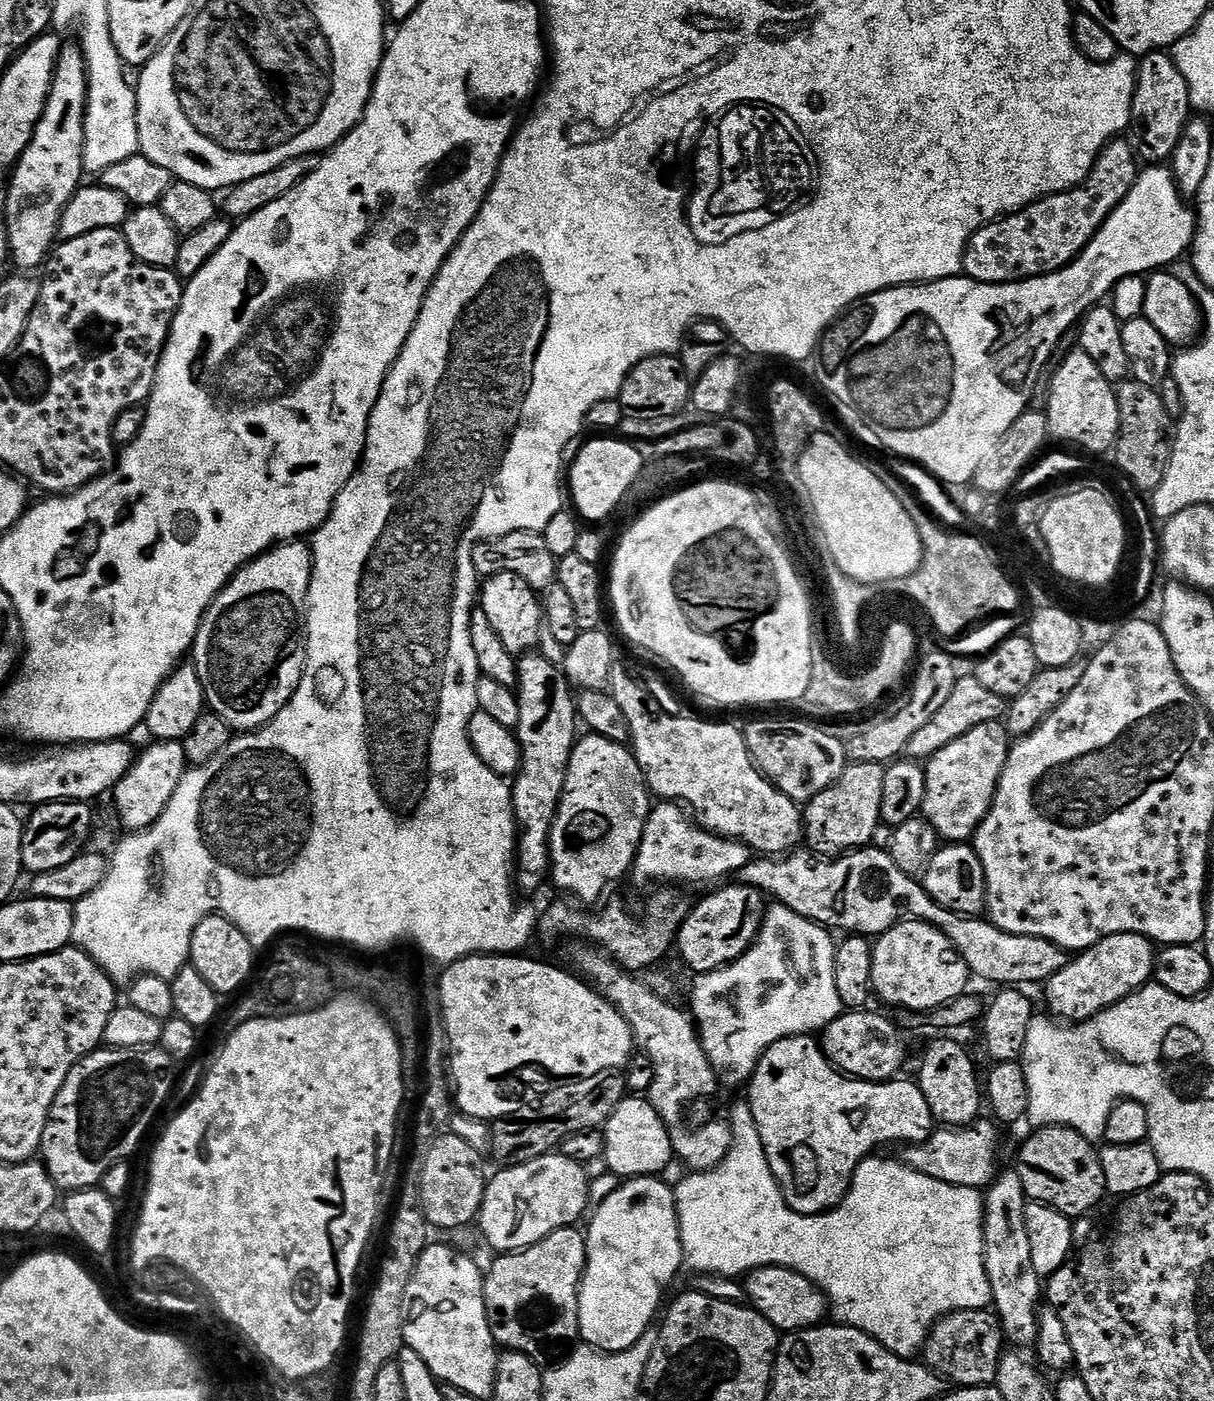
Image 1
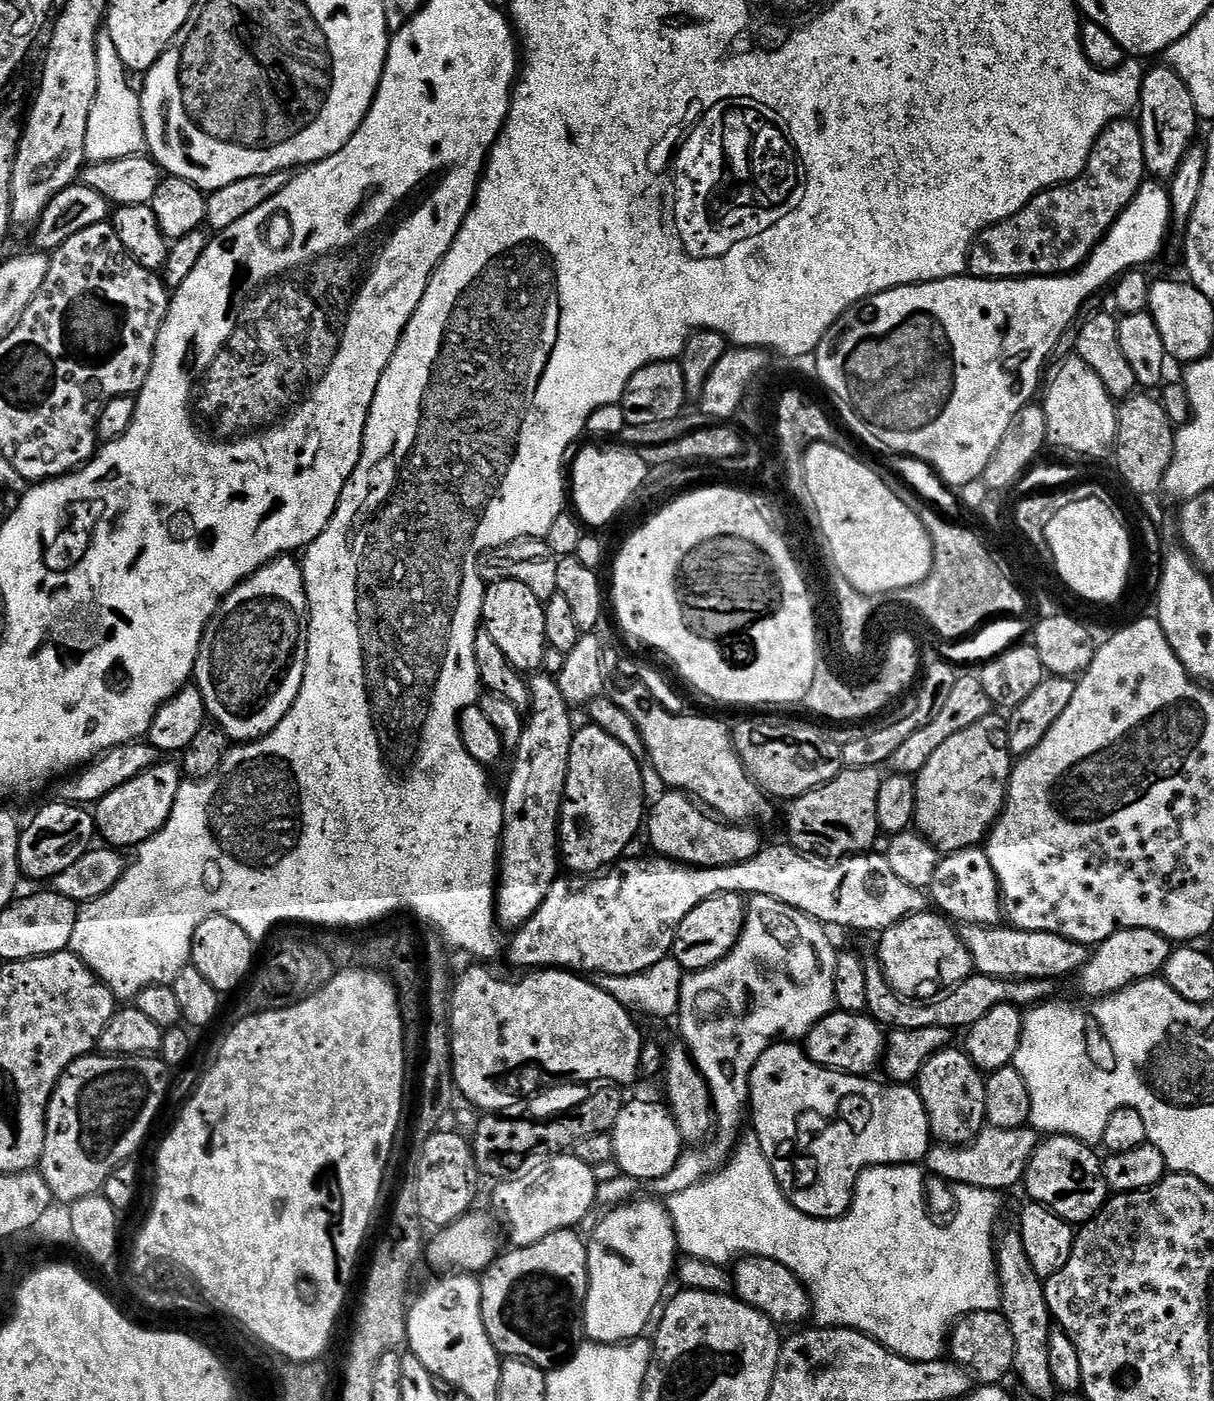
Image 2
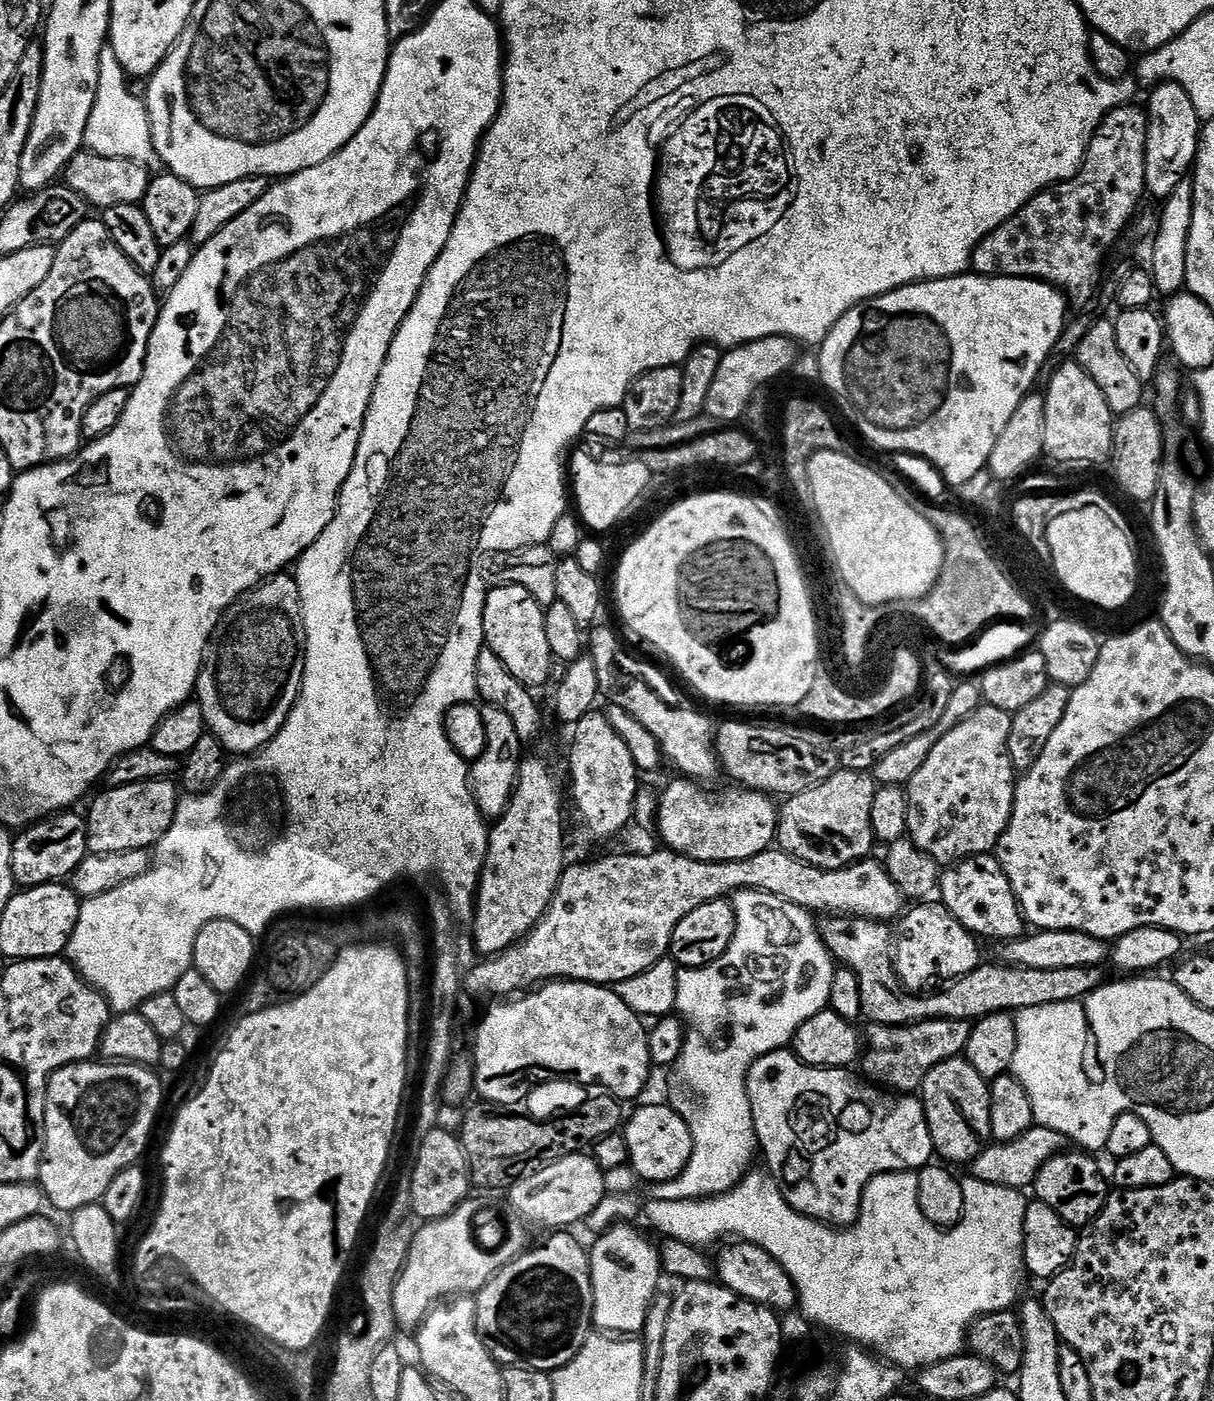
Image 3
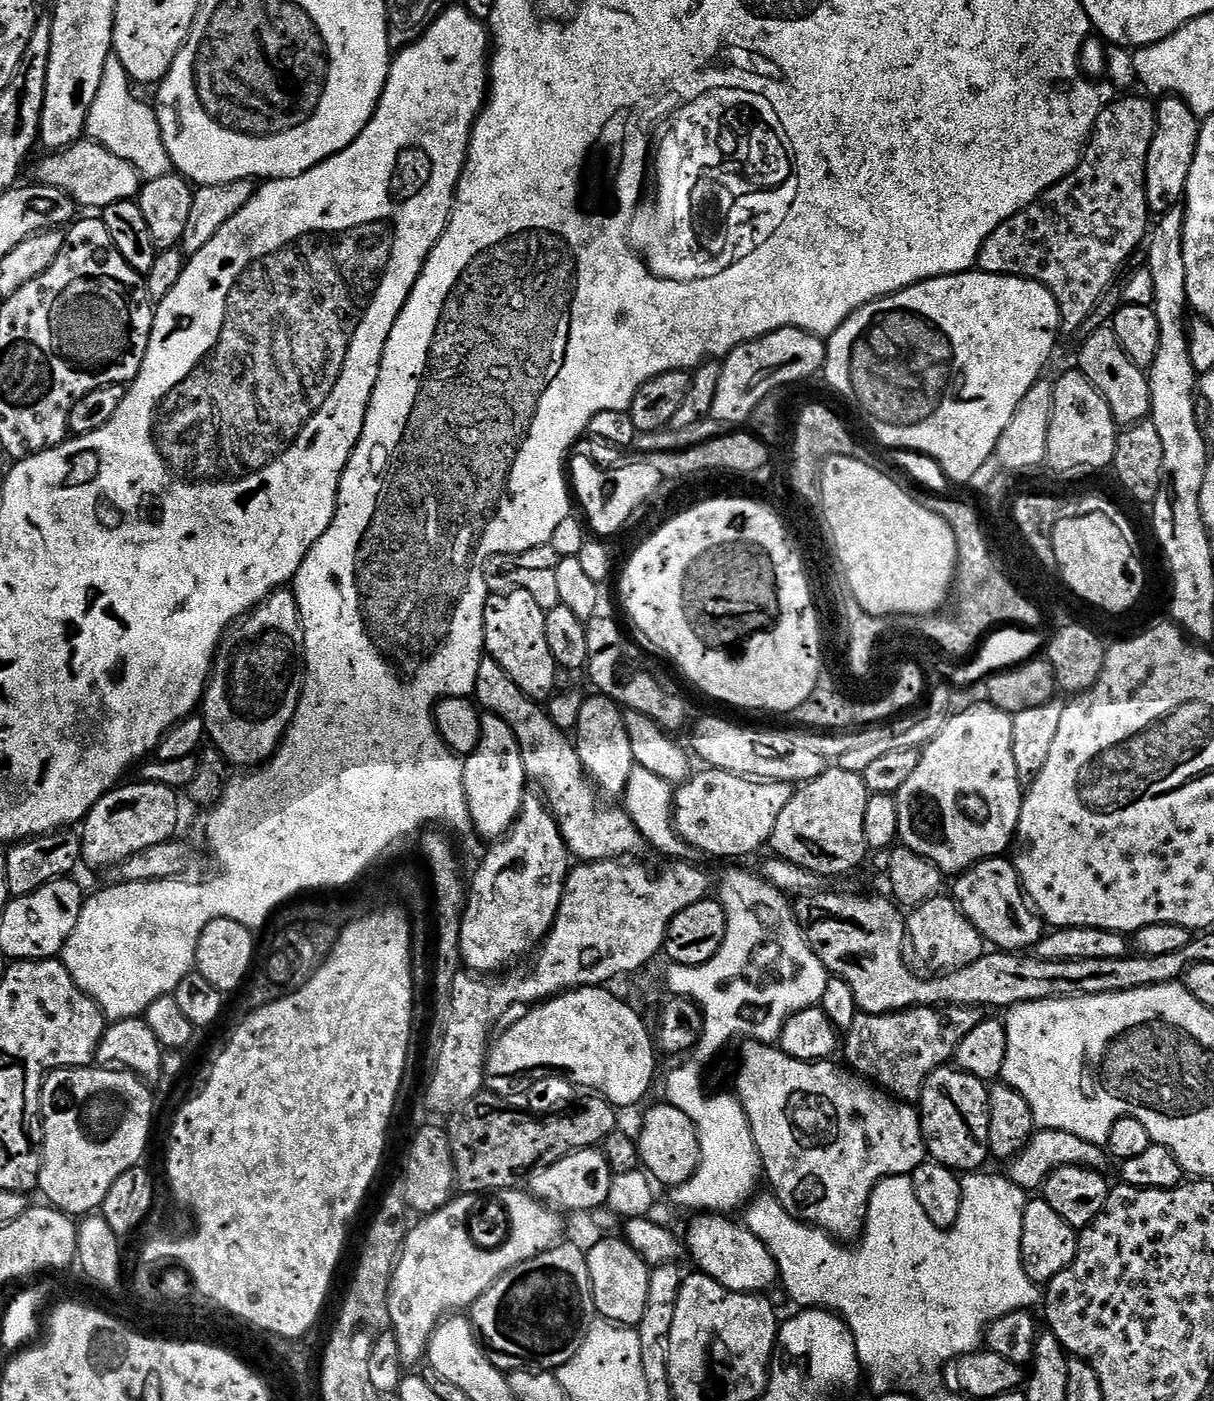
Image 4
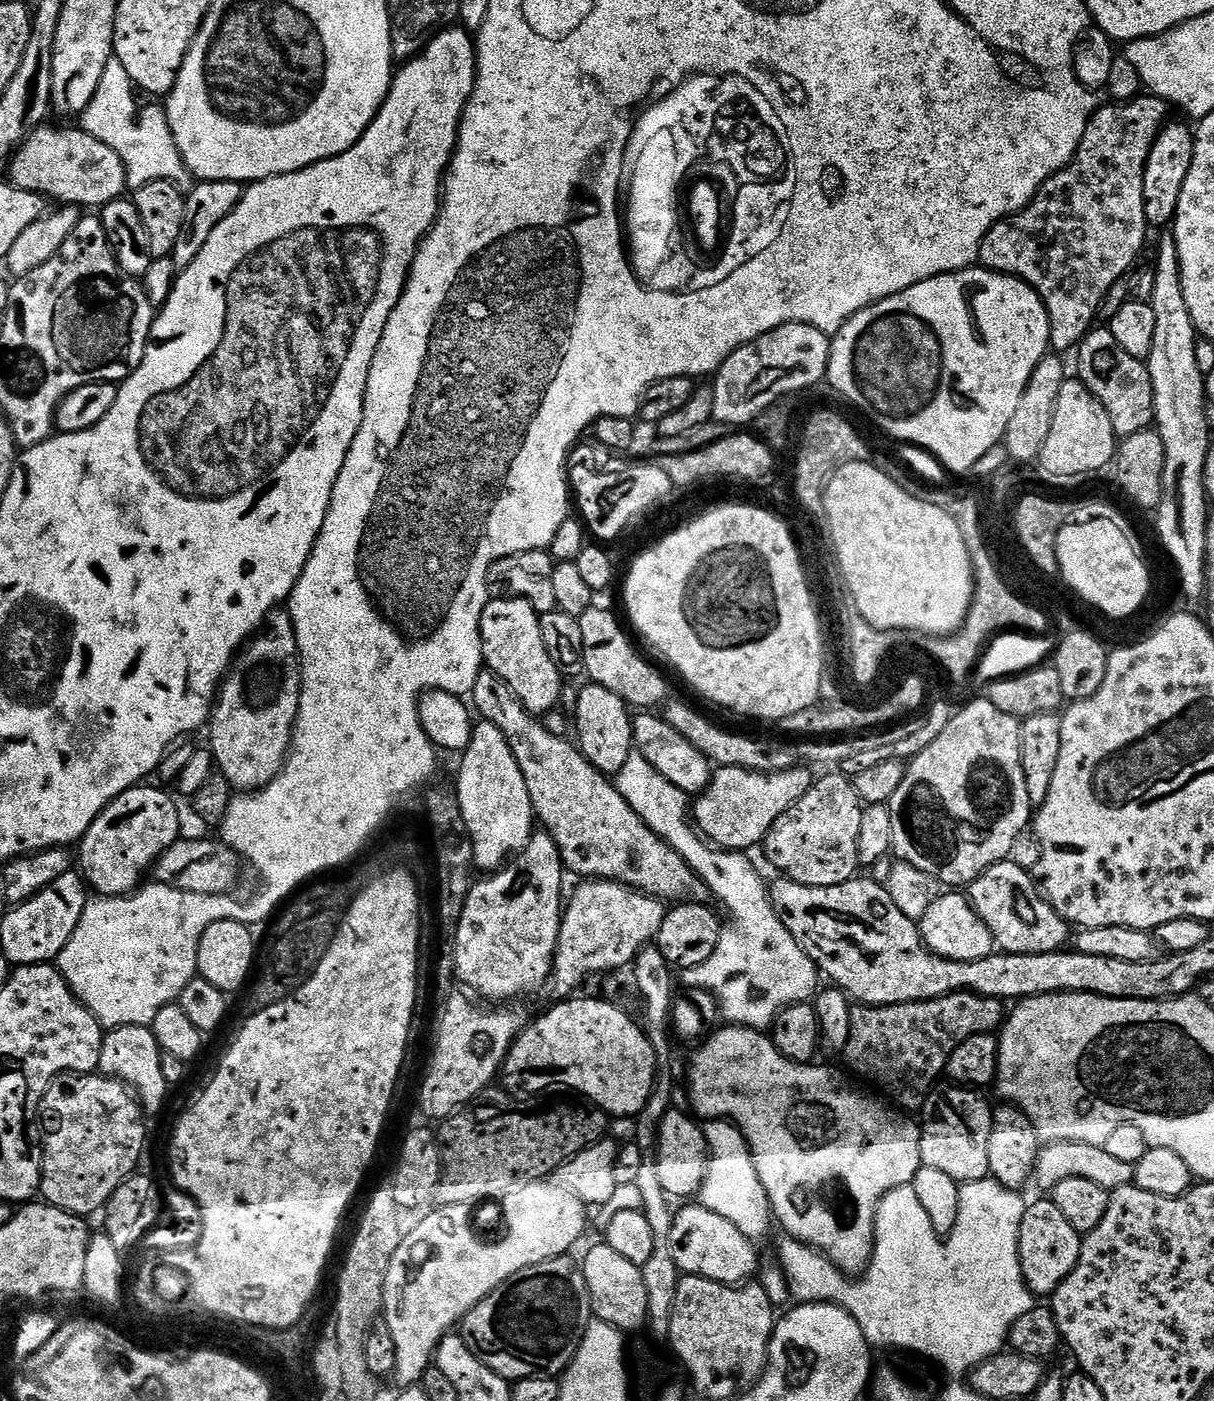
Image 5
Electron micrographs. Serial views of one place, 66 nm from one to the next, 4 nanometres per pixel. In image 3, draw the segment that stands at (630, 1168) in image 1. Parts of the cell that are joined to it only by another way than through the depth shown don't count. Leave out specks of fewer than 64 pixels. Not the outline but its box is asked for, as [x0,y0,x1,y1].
[622,1103,694,1184]

